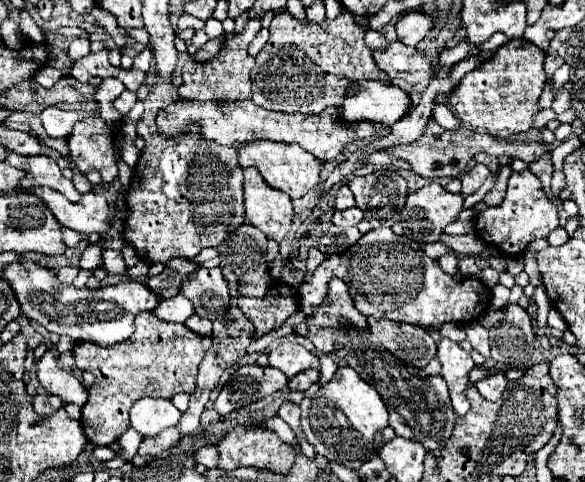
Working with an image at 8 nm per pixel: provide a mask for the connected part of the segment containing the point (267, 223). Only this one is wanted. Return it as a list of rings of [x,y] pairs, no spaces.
[[[261,177],[245,181],[245,217],[247,223],[261,229],[277,243],[289,233],[293,221],[293,205],[289,195],[275,191]]]

